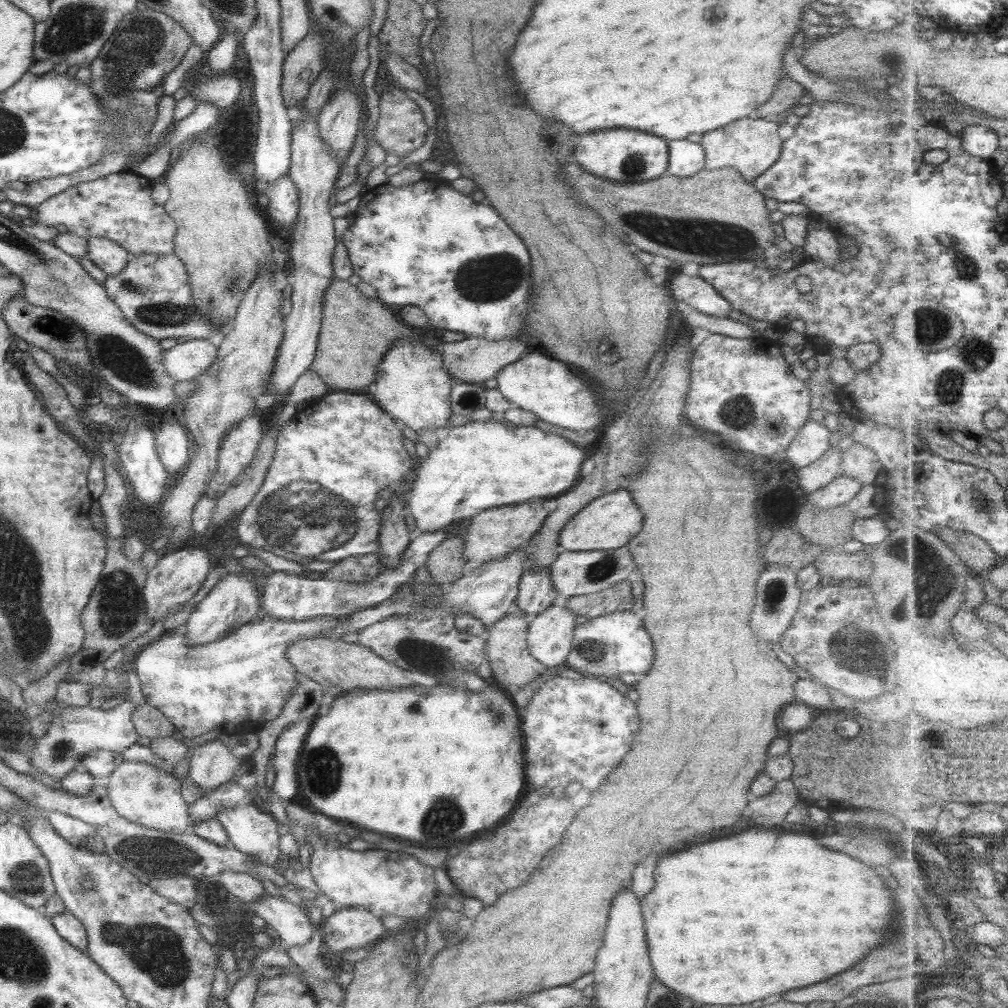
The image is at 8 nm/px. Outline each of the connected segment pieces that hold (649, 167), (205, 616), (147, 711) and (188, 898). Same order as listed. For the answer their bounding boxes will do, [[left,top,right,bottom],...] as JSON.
[[572,128,667,182],[182,568,259,646],[131,703,179,740],[148,876,195,909]]

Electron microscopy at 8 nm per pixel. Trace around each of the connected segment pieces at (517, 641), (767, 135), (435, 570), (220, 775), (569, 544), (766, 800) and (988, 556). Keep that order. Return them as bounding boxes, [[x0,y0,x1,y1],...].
[[485,607,547,699],[698,115,782,183],[423,537,463,587],[186,740,243,791],[558,488,641,551],[746,779,798,829],[928,525,999,576]]

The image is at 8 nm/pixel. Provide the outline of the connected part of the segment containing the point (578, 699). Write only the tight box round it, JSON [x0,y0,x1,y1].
[520,674,639,792]

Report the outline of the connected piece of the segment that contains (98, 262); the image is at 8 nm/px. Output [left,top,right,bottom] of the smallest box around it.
[87,238,131,276]

